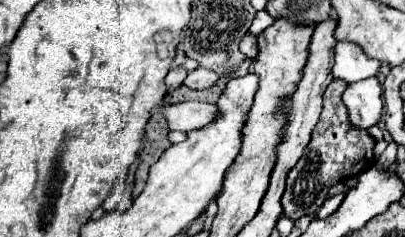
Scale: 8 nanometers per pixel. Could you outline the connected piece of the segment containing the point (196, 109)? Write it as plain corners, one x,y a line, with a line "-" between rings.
182,102
176,106
162,104
162,112
168,120
170,130
190,132
214,122
218,116
218,106
206,102

